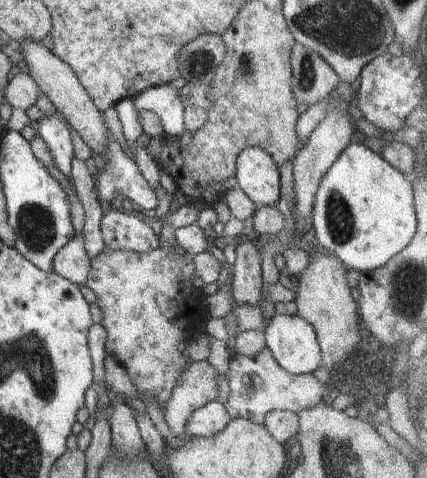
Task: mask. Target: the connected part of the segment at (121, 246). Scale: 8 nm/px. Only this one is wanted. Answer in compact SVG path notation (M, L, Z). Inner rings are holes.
M111 210L100 221L102 240L107 249L151 253L161 246L159 237L133 212Z

